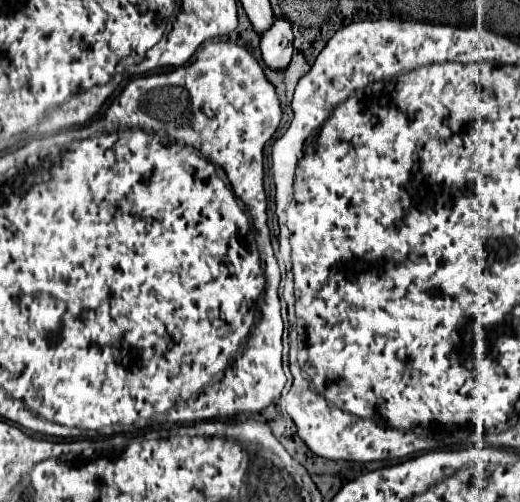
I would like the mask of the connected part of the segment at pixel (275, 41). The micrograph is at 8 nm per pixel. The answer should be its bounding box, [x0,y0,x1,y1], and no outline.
[261,16,293,70]

